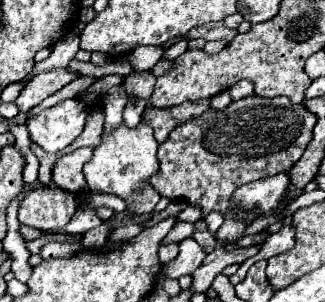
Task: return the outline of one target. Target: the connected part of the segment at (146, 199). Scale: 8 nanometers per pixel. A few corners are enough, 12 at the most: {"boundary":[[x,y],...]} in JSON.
{"boundary":[[120,124],[84,164],[90,190],[152,214],[160,170],[148,124]]}

